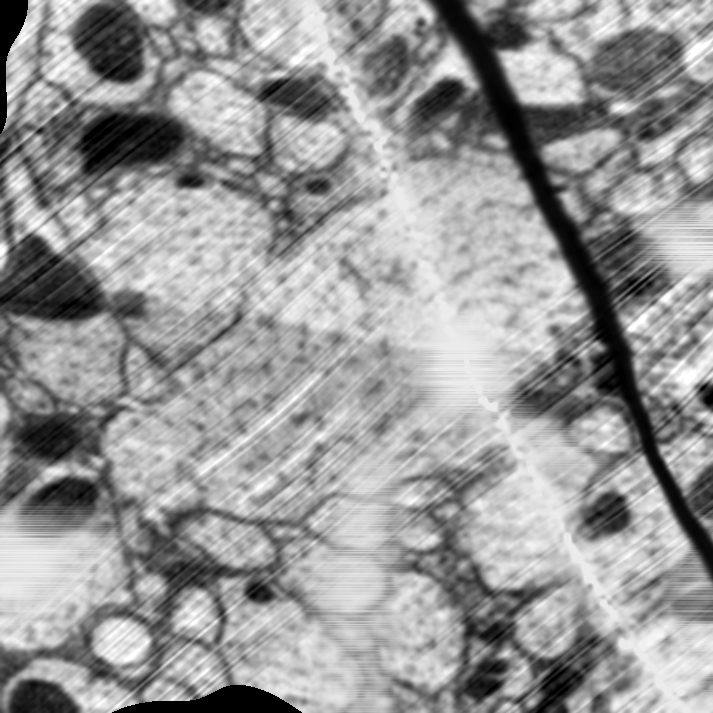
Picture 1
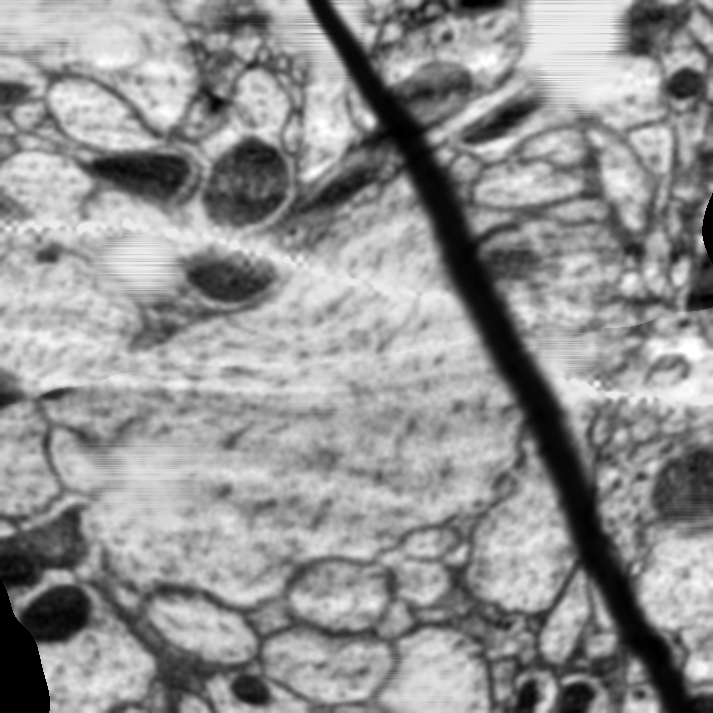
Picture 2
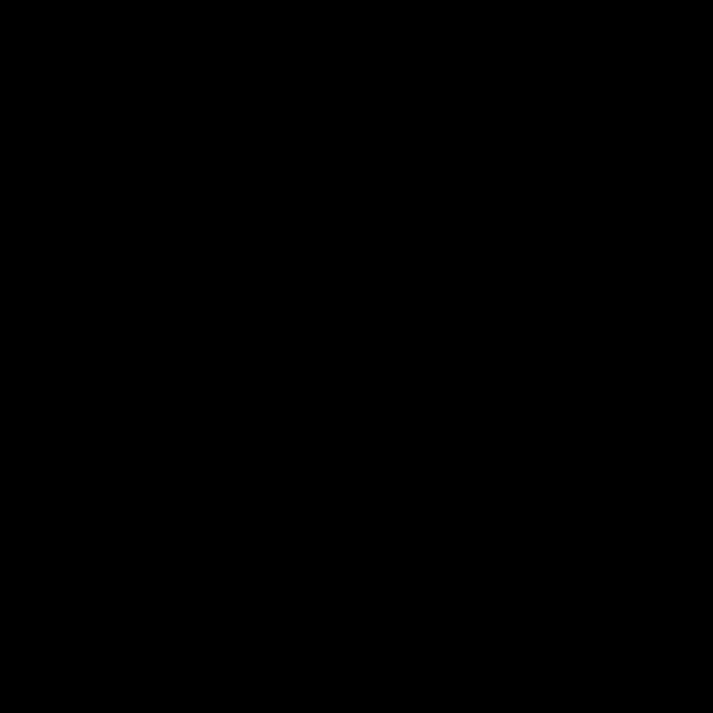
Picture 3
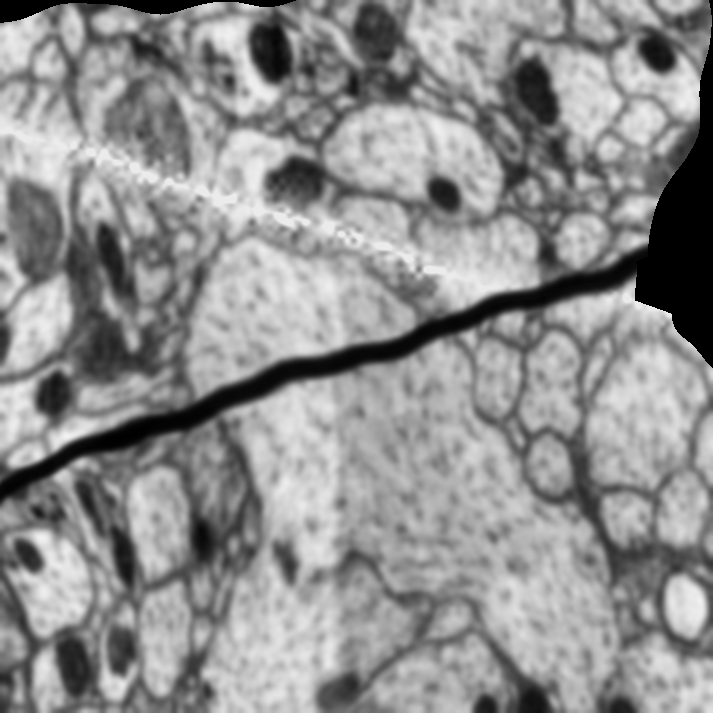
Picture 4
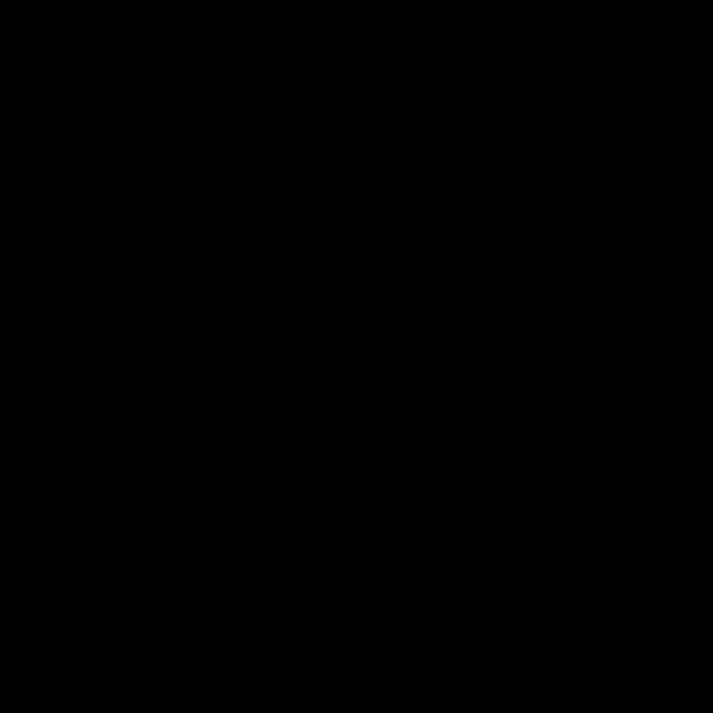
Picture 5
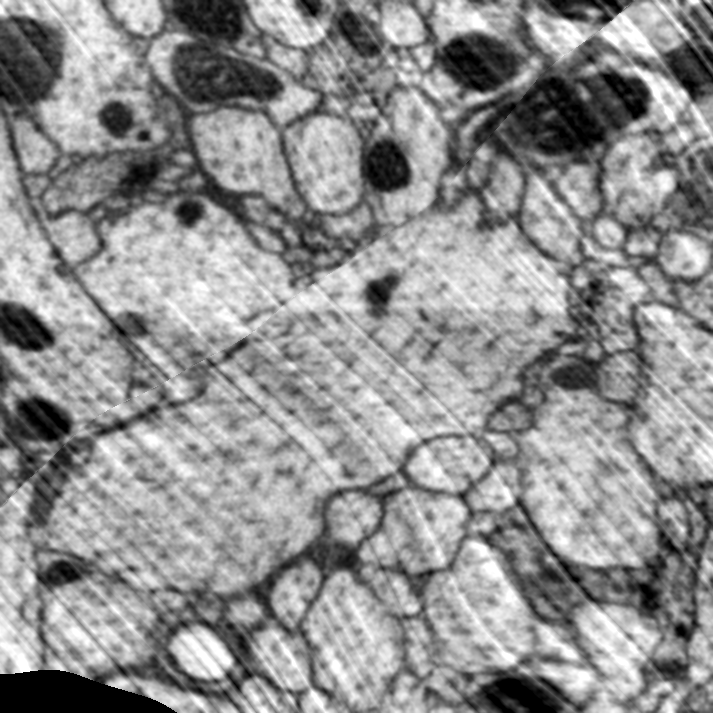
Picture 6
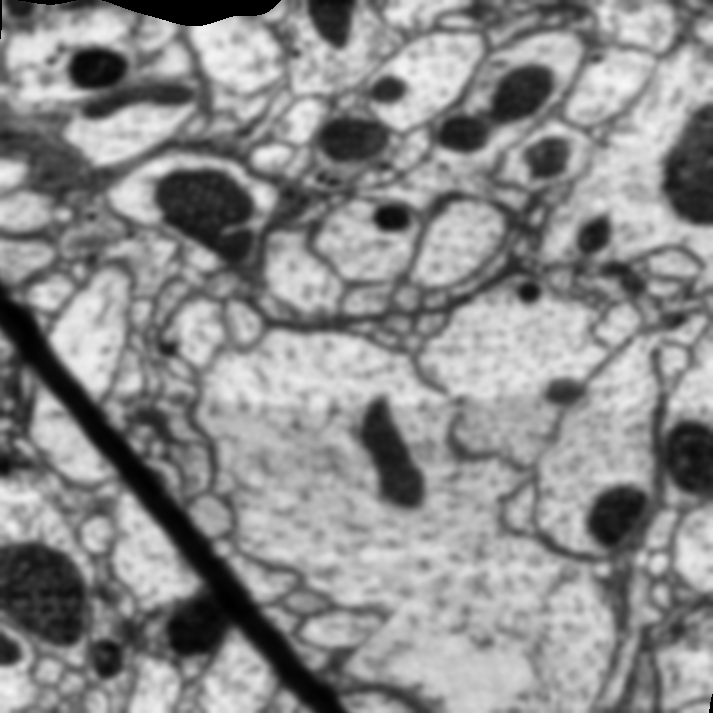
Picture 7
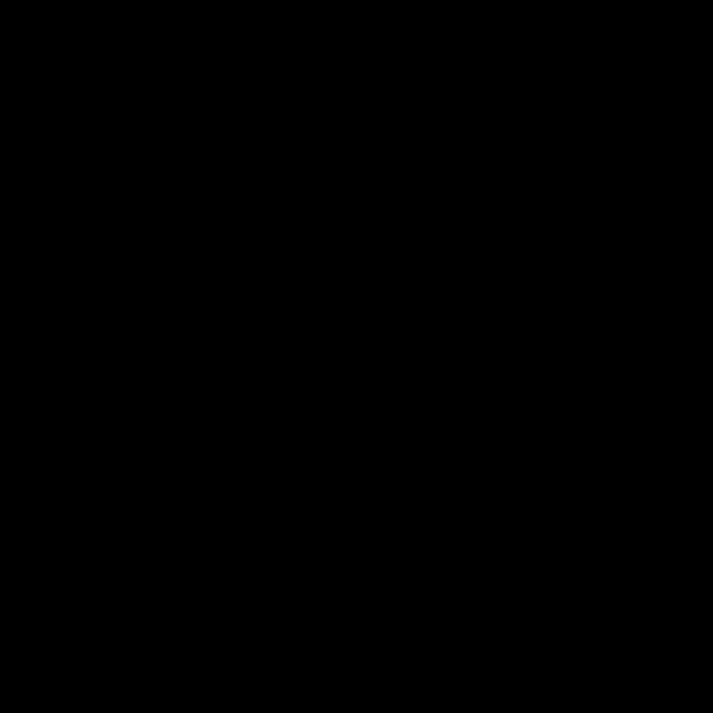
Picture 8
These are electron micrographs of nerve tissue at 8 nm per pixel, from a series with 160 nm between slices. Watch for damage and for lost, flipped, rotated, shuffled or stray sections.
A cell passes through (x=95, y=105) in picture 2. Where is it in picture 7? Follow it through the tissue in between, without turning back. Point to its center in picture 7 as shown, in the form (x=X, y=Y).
(x=432, y=71)

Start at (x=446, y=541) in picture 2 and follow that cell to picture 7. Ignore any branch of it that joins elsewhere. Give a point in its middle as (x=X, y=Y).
(x=205, y=517)

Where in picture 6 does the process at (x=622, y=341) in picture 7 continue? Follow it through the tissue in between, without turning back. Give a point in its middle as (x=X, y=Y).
(x=74, y=235)

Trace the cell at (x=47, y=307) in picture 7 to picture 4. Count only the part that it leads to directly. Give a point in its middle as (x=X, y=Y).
(x=276, y=181)

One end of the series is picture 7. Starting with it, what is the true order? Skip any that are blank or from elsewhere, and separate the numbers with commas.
7, 6, 4, 1, 2

